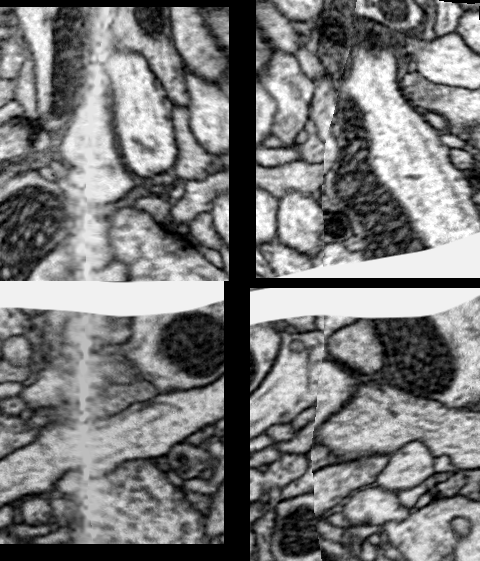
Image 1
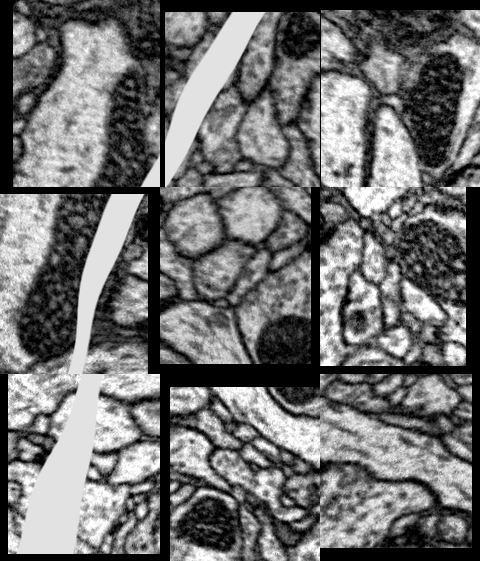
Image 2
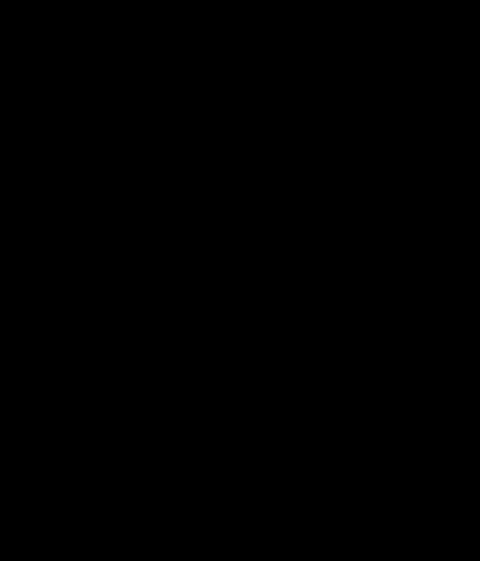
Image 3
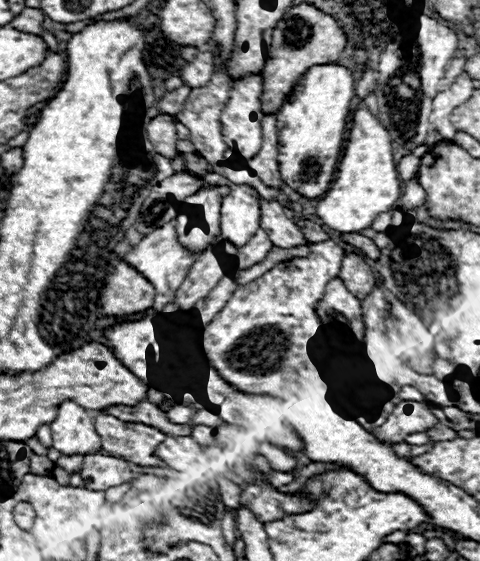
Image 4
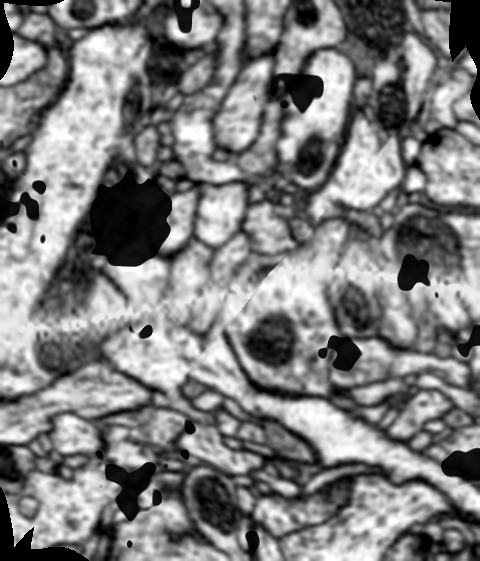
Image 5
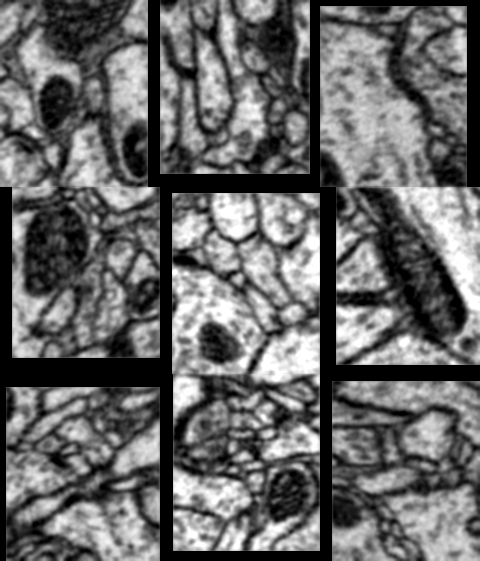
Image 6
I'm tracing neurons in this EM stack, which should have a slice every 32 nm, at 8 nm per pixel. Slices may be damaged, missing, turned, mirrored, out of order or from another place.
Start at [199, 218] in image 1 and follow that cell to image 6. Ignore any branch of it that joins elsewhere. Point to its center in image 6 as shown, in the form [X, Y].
[220, 253]

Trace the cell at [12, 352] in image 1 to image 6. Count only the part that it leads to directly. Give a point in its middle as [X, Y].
[51, 353]

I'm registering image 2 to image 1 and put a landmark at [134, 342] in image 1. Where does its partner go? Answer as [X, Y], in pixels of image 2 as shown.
[340, 344]

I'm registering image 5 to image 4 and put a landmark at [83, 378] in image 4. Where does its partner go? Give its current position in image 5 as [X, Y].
[84, 394]

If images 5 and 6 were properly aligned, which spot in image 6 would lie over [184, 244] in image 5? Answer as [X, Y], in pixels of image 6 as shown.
[267, 242]

